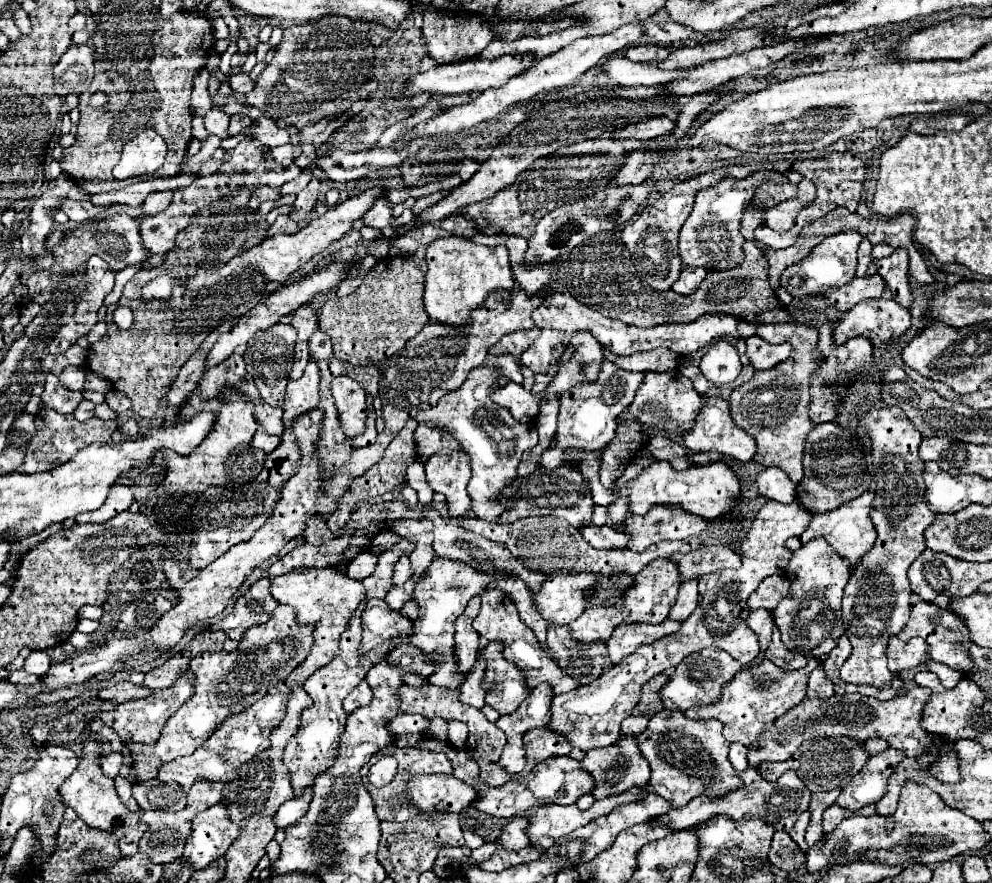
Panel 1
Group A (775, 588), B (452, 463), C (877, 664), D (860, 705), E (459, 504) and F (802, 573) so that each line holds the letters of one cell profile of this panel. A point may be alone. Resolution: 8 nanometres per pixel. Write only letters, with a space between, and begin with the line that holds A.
A
B E
C
D
F

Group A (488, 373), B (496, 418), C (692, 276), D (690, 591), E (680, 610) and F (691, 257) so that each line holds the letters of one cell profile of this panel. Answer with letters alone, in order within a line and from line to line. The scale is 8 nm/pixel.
A B
C
D E
F

